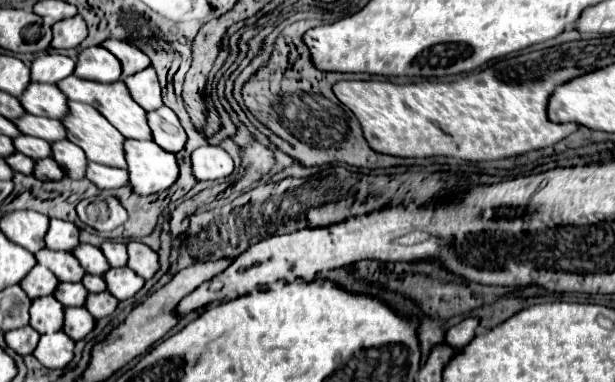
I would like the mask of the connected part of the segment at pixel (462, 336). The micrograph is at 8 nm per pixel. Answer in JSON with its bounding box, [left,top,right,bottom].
[446,316,480,348]

